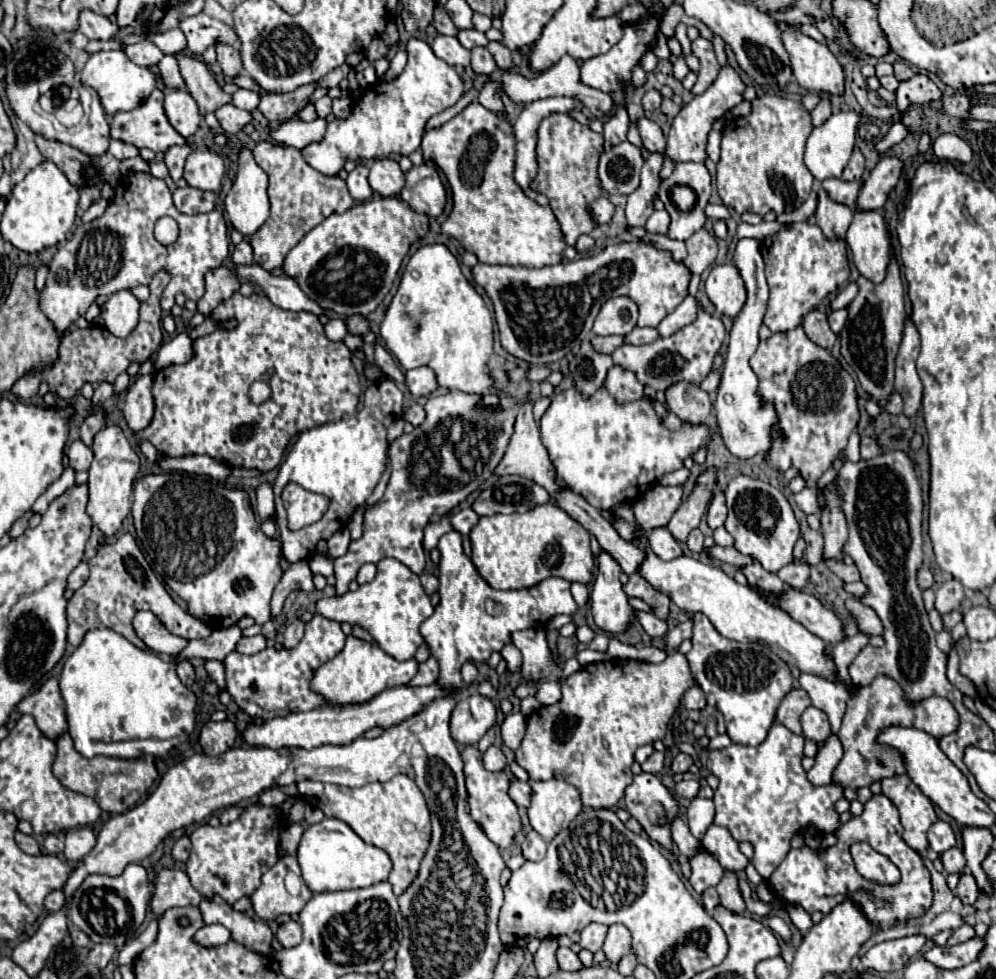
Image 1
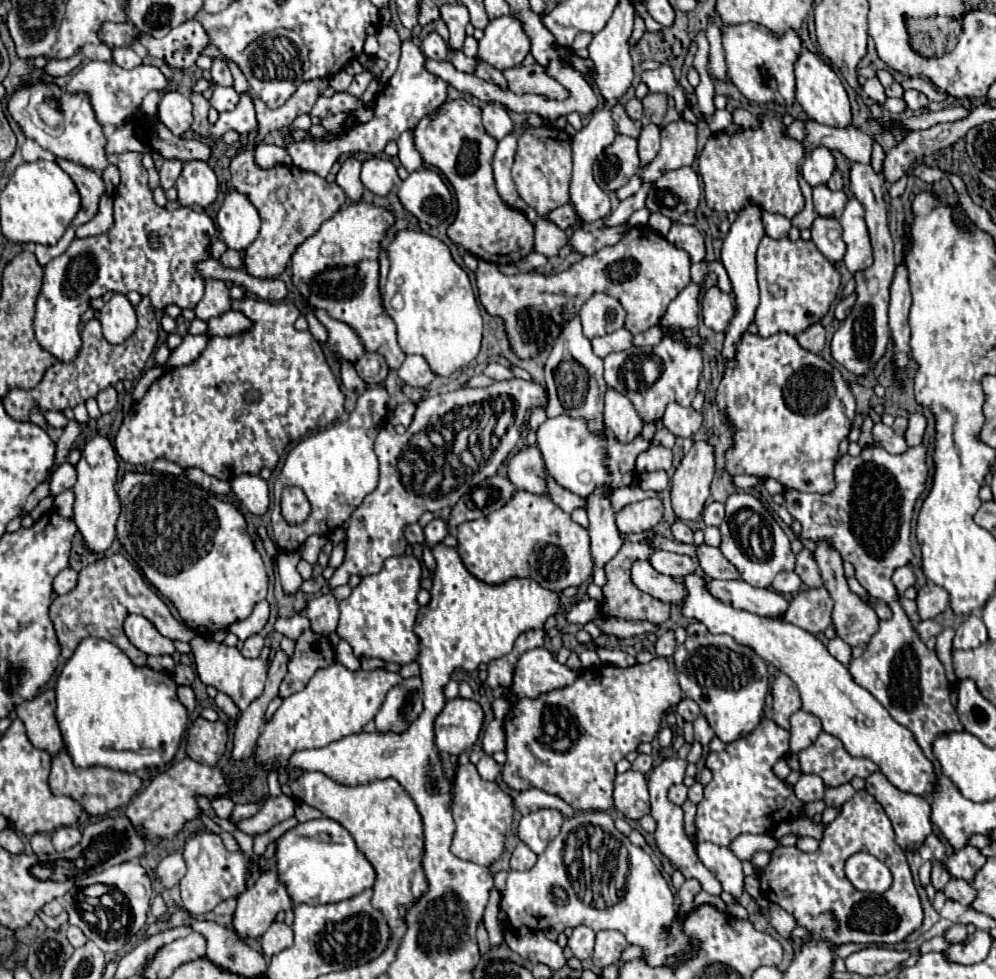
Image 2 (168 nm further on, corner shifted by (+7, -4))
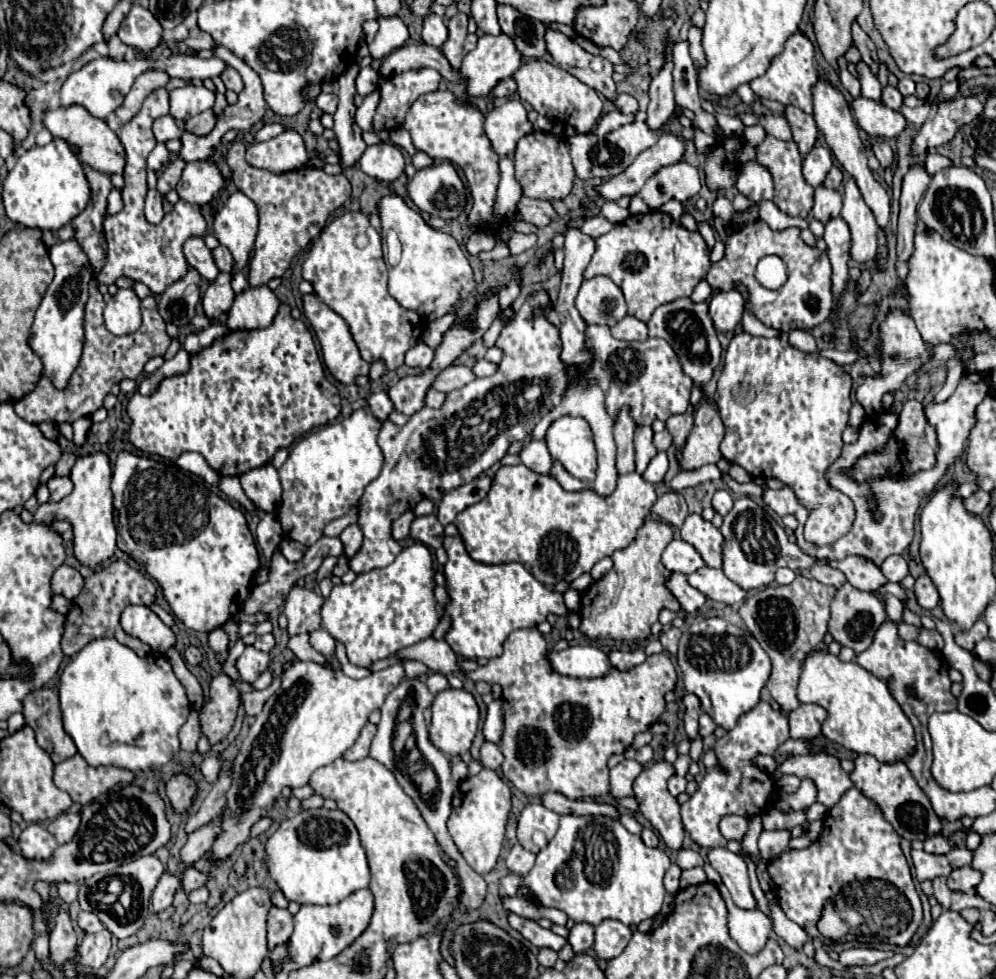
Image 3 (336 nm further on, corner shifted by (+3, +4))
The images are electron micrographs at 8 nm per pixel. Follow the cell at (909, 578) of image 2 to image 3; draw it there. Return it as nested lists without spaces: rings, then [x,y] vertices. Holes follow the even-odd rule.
[[[892,555],[892,557],[884,559],[884,563],[880,565],[880,571],[884,573],[884,577],[888,581],[900,583],[908,575],[908,565],[906,565],[906,561],[900,555]]]

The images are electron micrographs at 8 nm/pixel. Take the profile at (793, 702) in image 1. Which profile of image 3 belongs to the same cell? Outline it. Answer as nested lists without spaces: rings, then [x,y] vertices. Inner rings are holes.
[[[798,575],[790,585],[768,585],[760,591],[750,593],[738,609],[744,619],[750,635],[762,645],[772,661],[772,673],[766,687],[772,693],[772,699],[782,707],[784,713],[790,713],[800,705],[796,697],[798,677],[802,663],[812,653],[826,635],[826,623],[830,617],[830,603],[836,595],[836,589],[822,585],[820,581]]]

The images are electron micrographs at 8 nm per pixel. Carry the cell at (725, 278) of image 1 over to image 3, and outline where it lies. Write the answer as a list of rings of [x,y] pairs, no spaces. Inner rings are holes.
[[[718,291],[710,299],[710,317],[716,331],[730,333],[738,327],[744,313],[744,299],[738,291]]]

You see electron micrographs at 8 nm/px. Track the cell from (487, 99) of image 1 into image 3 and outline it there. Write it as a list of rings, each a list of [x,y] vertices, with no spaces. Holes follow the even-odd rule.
[[[508,99],[504,105],[486,115],[484,131],[492,143],[492,149],[502,159],[516,151],[516,143],[524,135],[532,133],[532,123],[526,117],[524,105],[516,99]]]

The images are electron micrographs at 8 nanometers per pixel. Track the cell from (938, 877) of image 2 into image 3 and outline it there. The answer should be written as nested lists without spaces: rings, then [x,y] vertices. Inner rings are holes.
[[[936,877],[934,883],[934,897],[936,901],[944,907],[944,909],[950,909],[950,889],[946,887],[946,877]]]

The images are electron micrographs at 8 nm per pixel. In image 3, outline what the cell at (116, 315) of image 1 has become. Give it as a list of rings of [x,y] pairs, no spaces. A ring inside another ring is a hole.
[[[118,289],[116,295],[106,303],[104,325],[114,335],[134,333],[142,323],[140,299],[132,289]]]

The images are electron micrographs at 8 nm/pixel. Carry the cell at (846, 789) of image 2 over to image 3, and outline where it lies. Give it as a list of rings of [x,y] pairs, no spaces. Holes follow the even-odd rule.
[[[824,751],[788,757],[776,769],[774,779],[778,781],[782,775],[796,775],[800,779],[814,781],[818,789],[818,803],[826,805],[828,809],[836,805],[846,789],[852,787],[852,781],[848,773],[840,767],[838,758]]]

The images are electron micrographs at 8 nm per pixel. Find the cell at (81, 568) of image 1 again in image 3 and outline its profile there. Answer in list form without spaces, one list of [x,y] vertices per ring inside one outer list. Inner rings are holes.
[[[60,565],[54,575],[52,575],[52,593],[54,595],[64,595],[66,599],[74,599],[82,587],[84,587],[84,577],[78,573],[78,569],[68,567],[68,565]]]

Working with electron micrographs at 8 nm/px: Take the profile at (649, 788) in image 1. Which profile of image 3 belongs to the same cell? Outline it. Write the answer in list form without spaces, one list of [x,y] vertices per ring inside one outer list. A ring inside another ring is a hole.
[[[624,759],[610,769],[610,793],[614,797],[632,797],[632,781],[642,771],[642,765],[634,759]]]

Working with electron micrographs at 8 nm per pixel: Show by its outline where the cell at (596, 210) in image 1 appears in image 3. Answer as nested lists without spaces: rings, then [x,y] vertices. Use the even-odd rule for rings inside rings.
[[[522,197],[516,205],[516,213],[518,213],[518,219],[526,221],[526,223],[532,223],[536,227],[544,227],[552,221],[554,217],[554,209],[552,209],[552,203],[550,201],[540,201],[540,199],[530,199],[530,197]]]

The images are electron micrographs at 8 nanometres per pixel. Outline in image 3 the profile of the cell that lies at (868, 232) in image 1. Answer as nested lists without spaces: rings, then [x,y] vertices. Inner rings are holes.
[[[854,179],[844,183],[842,195],[842,219],[848,223],[852,233],[852,259],[866,263],[878,253],[878,223],[872,209],[864,203]]]

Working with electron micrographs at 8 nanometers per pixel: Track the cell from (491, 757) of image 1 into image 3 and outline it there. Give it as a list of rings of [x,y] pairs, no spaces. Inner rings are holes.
[[[484,741],[482,747],[480,747],[480,763],[482,763],[482,767],[496,771],[502,765],[502,761],[504,761],[504,755],[500,753],[498,745],[494,745],[490,741]]]

